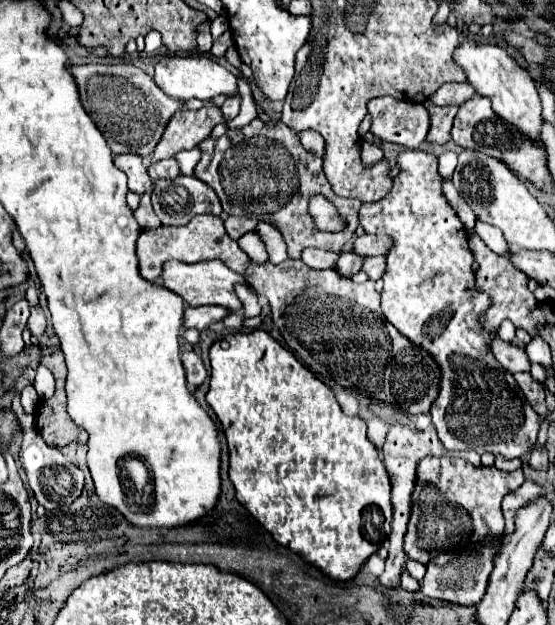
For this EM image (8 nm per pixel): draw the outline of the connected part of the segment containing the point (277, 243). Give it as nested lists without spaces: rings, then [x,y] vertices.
[[[258,223],[256,227],[264,247],[266,247],[266,253],[268,253],[268,259],[272,263],[282,263],[284,259],[288,259],[286,255],[286,245],[284,245],[284,239],[280,235],[280,231],[276,227],[272,227],[270,223]]]

